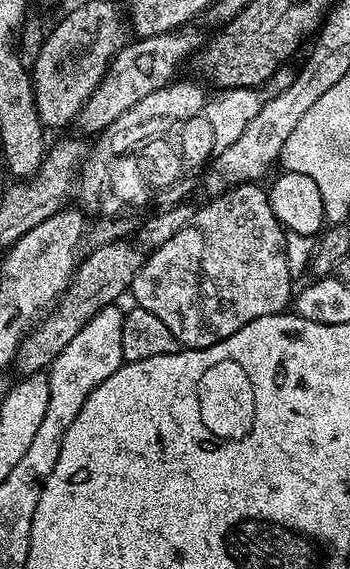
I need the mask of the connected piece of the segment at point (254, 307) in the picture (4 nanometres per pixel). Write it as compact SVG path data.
M259 183L233 185L226 192L220 193L219 196L212 196L208 200L208 205L203 205L200 209L196 208L192 212L190 223L181 231L177 231L177 235L173 235L173 239L169 239L169 243L161 243L161 247L150 250L146 254L143 266L137 271L129 290L130 296L135 296L134 304L144 308L145 311L152 312L153 315L157 315L161 322L165 323L165 326L169 327L173 335L176 336L180 346L189 349L213 347L213 343L221 343L221 339L229 339L229 335L241 331L241 327L253 323L253 319L261 319L265 315L284 312L292 302L291 282L293 282L293 276L289 263L286 262L285 229L271 209L268 201L268 190L264 187L262 189L261 186L262 184Z

